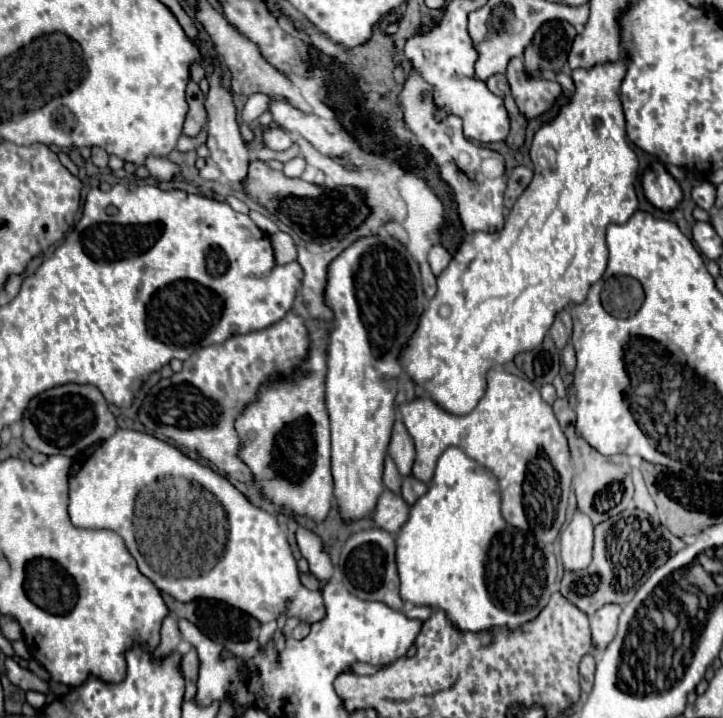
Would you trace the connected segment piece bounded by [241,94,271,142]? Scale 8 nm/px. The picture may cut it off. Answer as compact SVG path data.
M253 94L253 96L245 102L241 134L243 134L243 138L245 138L247 142L253 138L253 132L249 130L249 122L257 120L263 112L267 112L267 110L269 110L269 102L271 102L271 98L269 98L267 94Z

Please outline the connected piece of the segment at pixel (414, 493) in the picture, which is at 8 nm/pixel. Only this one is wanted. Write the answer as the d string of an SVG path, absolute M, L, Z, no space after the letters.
M413 476L403 478L403 500L411 506L411 502L415 502L415 498L421 498L427 492L427 484L415 480Z

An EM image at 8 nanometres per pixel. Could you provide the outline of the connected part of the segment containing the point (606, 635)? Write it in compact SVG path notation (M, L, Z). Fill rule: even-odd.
M607 604L607 606L599 608L599 610L591 616L593 644L595 644L599 650L605 650L607 644L611 642L611 638L615 638L619 614L621 614L621 606L619 606L619 604Z

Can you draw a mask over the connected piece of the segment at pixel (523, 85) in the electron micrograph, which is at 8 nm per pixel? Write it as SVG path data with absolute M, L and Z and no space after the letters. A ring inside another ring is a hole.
M513 58L509 62L505 74L509 78L513 98L521 114L527 116L529 120L547 112L555 104L555 100L561 96L561 86L557 82L551 82L539 76L527 78L523 62L519 58Z

